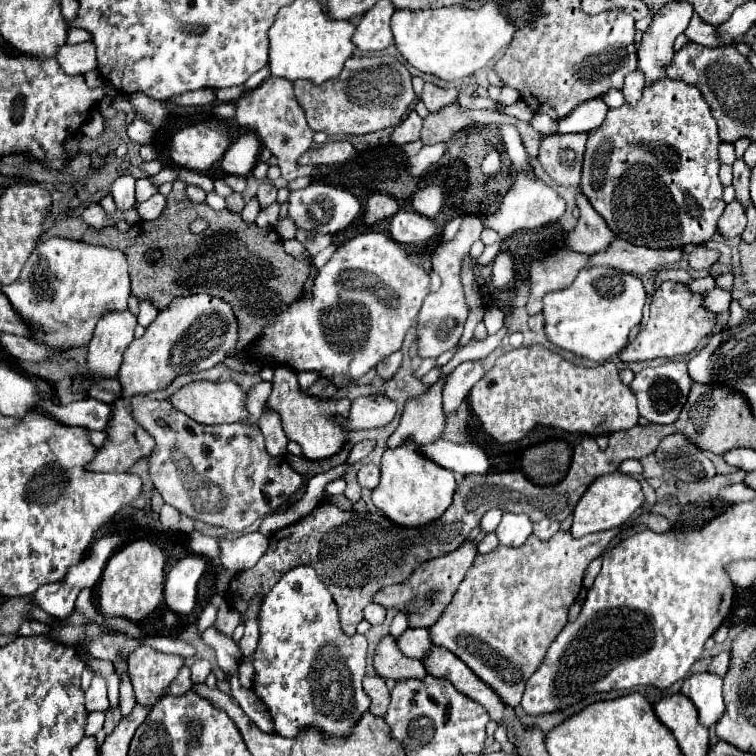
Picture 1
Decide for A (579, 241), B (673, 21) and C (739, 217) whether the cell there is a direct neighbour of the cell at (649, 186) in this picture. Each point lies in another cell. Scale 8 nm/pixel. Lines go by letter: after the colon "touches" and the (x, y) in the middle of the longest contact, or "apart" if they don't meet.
A: touches (599, 214)
B: touches (655, 82)
C: touches (719, 217)

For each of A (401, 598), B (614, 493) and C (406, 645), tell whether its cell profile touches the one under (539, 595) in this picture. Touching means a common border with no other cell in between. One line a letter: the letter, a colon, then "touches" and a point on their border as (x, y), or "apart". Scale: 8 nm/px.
A: touches (454, 592)
B: touches (606, 528)
C: touches (429, 636)

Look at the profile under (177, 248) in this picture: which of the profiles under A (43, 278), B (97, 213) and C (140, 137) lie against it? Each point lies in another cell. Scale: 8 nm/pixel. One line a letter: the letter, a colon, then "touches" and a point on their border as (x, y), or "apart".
A: touches (117, 250)
B: touches (97, 229)
C: apart

